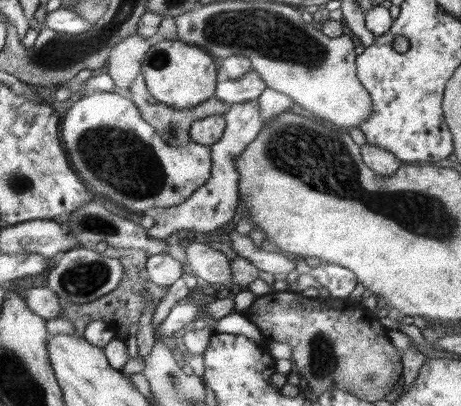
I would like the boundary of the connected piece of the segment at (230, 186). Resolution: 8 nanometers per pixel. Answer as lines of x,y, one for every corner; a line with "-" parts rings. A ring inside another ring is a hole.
256,99
246,103
235,103
223,118
226,121
224,133
218,142
211,145
210,178
182,204
164,210
155,225
147,230
152,238
166,239
172,233
182,229
211,234
214,230
218,231
219,228
228,226
228,223
232,221
236,206
239,204
239,174
235,167
235,160
260,134
263,122
260,119

